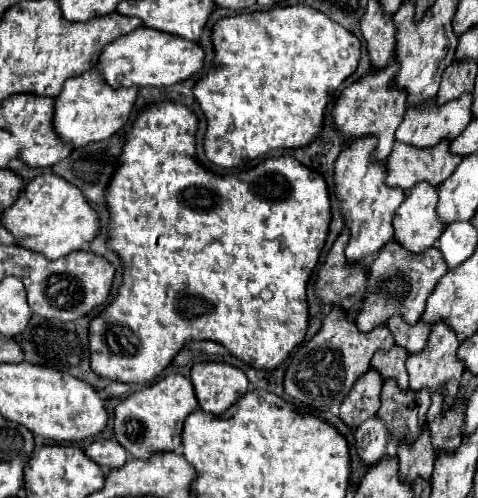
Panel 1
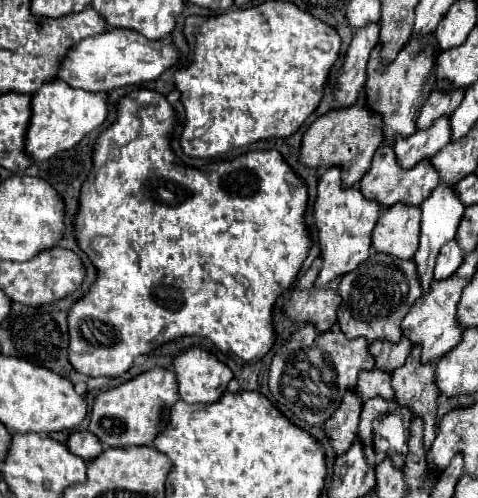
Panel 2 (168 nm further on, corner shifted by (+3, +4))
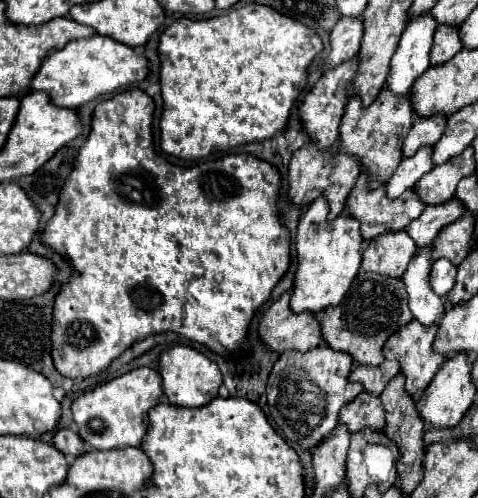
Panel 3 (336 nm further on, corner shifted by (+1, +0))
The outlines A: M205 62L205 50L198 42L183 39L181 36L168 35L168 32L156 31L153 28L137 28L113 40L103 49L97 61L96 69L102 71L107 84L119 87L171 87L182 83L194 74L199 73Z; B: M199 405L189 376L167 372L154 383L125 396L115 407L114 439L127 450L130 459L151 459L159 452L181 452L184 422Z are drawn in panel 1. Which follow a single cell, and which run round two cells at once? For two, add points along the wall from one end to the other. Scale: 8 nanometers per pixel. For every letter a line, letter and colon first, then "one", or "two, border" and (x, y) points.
A: one
B: one

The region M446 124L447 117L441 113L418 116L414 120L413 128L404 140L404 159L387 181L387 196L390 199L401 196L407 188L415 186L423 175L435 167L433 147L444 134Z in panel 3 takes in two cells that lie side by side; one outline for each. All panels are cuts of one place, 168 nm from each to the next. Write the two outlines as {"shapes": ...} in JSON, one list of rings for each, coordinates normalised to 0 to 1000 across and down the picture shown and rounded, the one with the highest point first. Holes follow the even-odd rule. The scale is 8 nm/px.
{"shapes":[[[[908,227],[904,233],[874,233],[866,241],[864,257],[845,281],[843,313],[866,313],[883,291],[916,287],[916,279],[929,269],[935,249],[931,229]]],[[[883,291],[866,313],[845,315],[831,343],[810,363],[810,394],[828,400],[851,378],[868,373],[885,351],[900,345],[902,337],[910,335],[906,307],[906,293]]]]}

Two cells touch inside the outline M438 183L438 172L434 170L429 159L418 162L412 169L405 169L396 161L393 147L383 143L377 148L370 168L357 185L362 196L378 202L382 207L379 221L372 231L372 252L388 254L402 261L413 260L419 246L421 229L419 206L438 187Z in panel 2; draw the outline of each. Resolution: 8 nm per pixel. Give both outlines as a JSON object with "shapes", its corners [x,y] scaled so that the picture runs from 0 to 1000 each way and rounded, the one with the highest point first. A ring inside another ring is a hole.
{"shapes":[[[[801,287],[782,305],[774,337],[757,353],[747,376],[753,380],[757,394],[791,406],[799,420],[812,420],[833,408],[877,416],[900,394],[902,386],[916,376],[916,367],[916,345],[908,341],[897,319],[874,325],[862,339],[839,337],[828,323],[822,295]]],[[[826,410],[799,420],[778,464],[778,506],[803,508],[835,522],[864,522],[877,494],[879,416]]]]}

